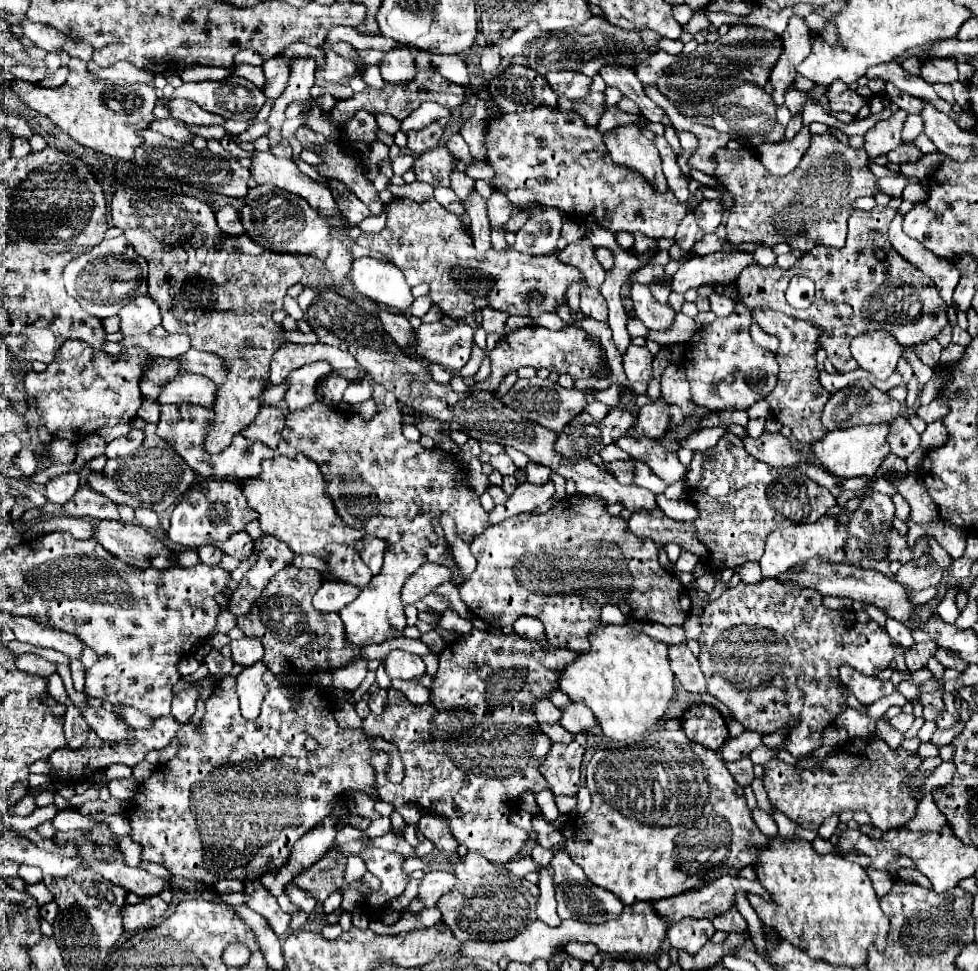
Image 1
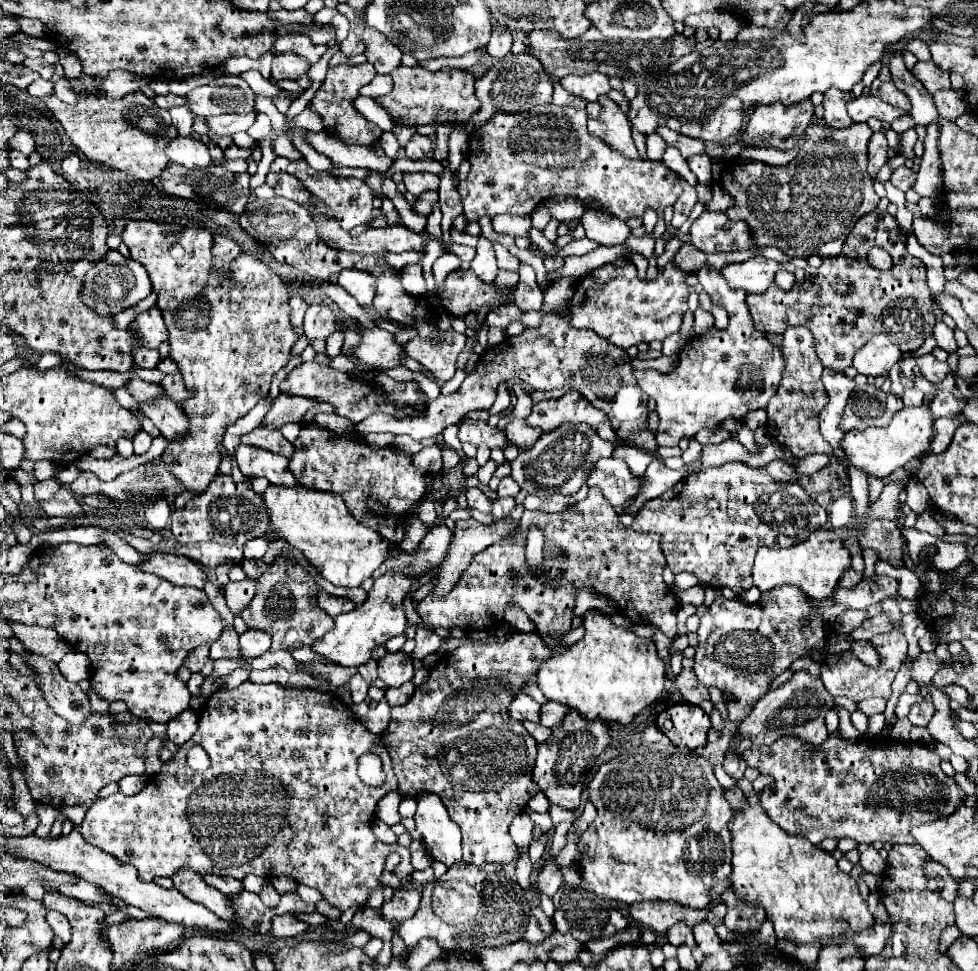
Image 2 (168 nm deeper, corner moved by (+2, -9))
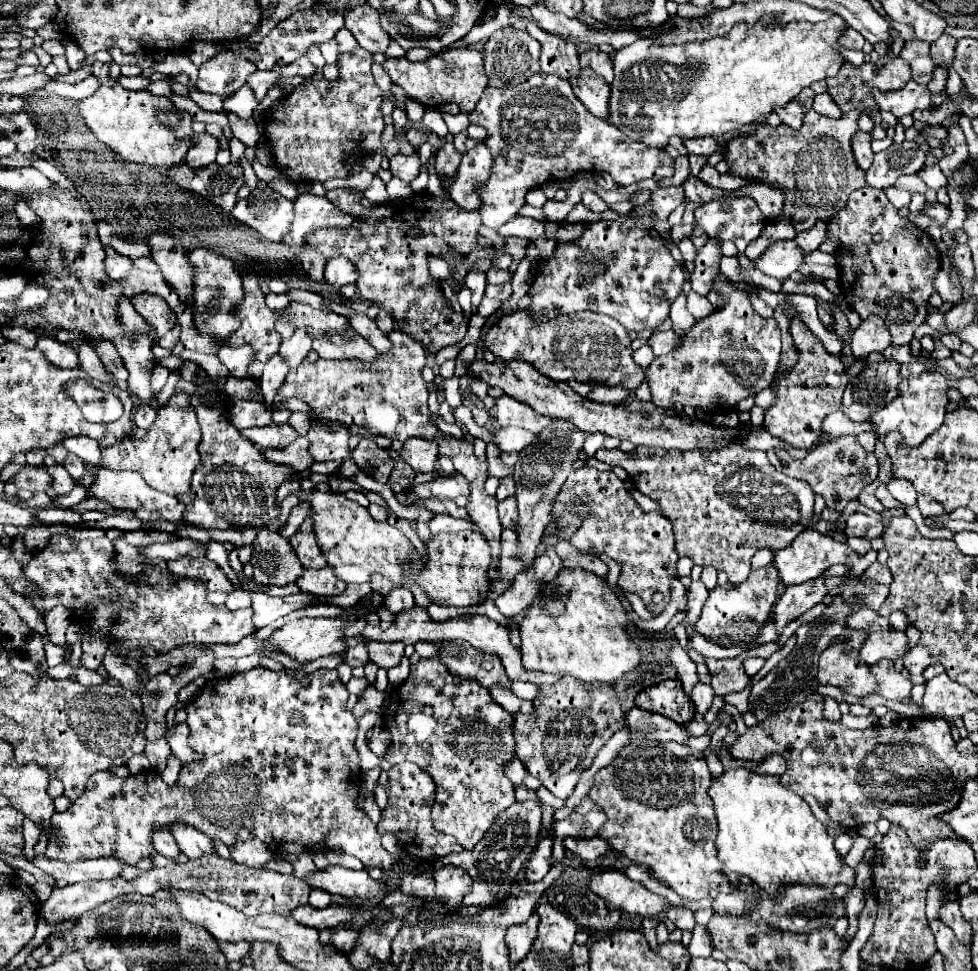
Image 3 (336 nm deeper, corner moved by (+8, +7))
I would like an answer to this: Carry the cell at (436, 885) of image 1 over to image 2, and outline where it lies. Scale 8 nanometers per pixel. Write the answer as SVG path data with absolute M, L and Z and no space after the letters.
M408 890L408 892L394 892L394 898L390 902L384 902L382 906L382 916L388 922L396 922L396 920L408 920L416 914L418 906L420 906L420 898L422 892L420 890Z

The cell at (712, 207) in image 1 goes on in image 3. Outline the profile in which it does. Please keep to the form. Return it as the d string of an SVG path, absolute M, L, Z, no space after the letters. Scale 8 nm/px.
M730 196L712 200L696 210L696 224L706 230L710 238L730 240L738 252L744 252L766 226L766 216L750 196Z

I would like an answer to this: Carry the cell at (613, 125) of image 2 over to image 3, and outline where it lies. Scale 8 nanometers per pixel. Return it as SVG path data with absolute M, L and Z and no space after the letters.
M582 72L570 80L570 86L574 94L580 98L580 102L598 118L608 118L608 98L610 98L610 86L606 80L596 76L594 72Z

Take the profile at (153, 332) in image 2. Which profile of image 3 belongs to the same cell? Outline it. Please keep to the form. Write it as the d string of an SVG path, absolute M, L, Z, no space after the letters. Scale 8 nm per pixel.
M148 292L138 294L138 296L134 296L132 304L134 304L136 312L142 318L146 318L148 324L154 326L158 338L162 334L166 334L176 324L176 316L174 316L172 308L166 304L164 298L156 296L156 294L148 294Z

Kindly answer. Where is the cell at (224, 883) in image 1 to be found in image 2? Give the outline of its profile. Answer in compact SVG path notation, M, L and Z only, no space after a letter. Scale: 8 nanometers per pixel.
M204 876L204 880L210 884L210 886L214 886L216 890L220 890L224 896L236 896L236 894L240 894L242 890L244 890L244 886L242 886L242 882L240 880L236 880L236 878L230 878L230 876Z

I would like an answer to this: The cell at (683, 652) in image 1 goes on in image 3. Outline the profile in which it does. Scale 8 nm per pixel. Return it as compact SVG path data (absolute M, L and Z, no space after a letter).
M698 682L696 688L692 690L692 702L696 706L696 712L700 712L700 714L706 714L710 710L712 698L714 698L714 692L712 692L712 686L710 684Z

